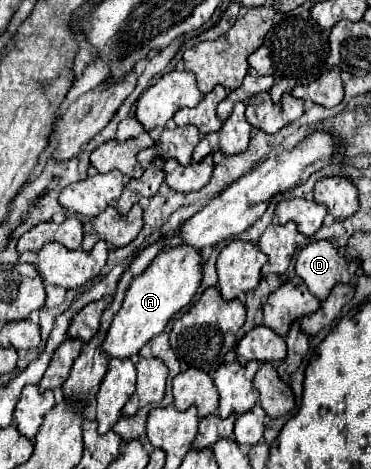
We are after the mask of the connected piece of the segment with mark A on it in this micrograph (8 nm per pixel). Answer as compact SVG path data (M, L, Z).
M178 244L166 252L160 252L152 264L130 282L130 288L126 290L126 298L122 302L122 308L114 314L110 330L104 340L104 350L110 358L128 358L138 354L138 350L158 336L168 320L188 306L200 286L202 280L202 256L200 250L190 248L188 244Z

